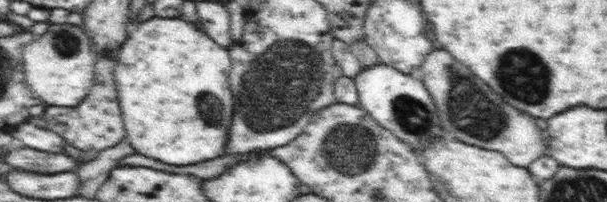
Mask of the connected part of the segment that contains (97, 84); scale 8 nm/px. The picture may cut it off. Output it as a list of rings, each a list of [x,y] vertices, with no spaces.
[[[105,53],[96,58],[96,77],[93,87],[85,99],[75,107],[45,107],[41,115],[47,121],[47,129],[58,133],[62,139],[68,141],[73,147],[81,149],[88,154],[117,145],[126,137],[126,129],[121,118],[121,110],[117,101],[117,86],[113,81],[113,70],[116,62],[113,57]]]

